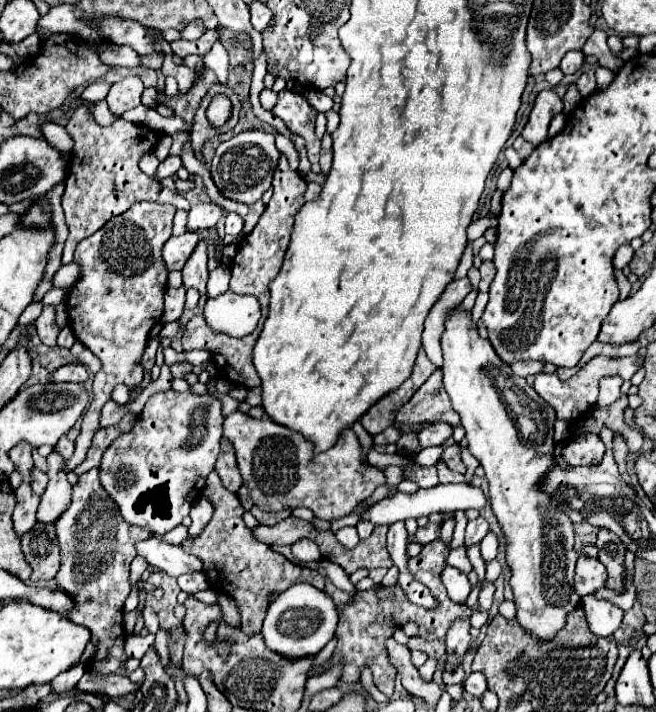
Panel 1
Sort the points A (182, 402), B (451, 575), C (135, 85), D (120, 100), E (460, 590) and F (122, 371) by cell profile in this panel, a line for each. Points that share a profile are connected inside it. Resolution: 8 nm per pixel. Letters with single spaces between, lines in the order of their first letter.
A
B E
C D
F

